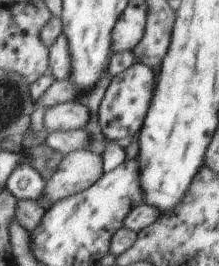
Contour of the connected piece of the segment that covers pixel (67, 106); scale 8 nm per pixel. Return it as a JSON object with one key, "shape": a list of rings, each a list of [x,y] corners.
{"shape":[[[78,100],[51,107],[46,112],[46,129],[54,131],[77,131],[86,129],[93,119],[93,112],[85,101]]]}

